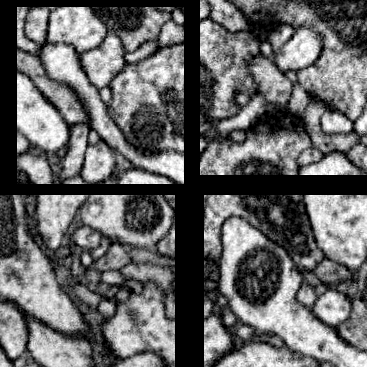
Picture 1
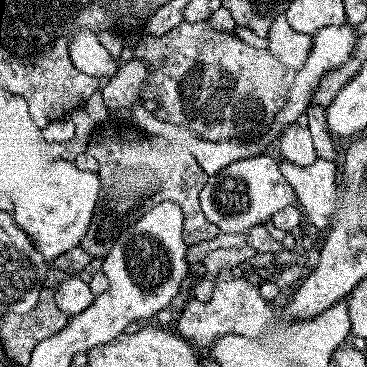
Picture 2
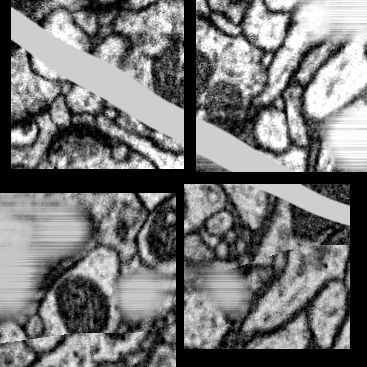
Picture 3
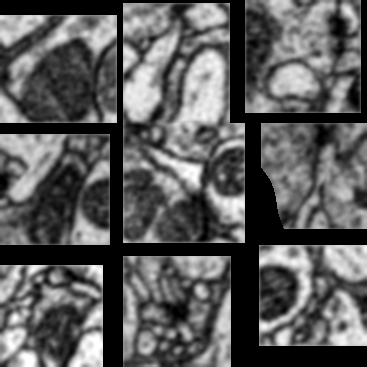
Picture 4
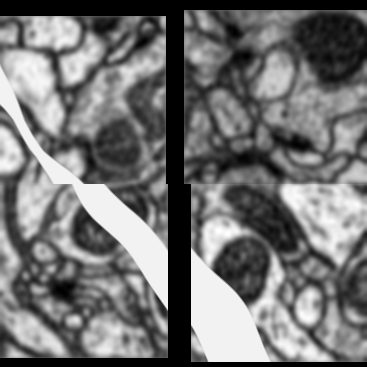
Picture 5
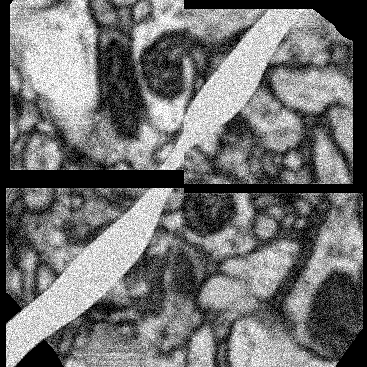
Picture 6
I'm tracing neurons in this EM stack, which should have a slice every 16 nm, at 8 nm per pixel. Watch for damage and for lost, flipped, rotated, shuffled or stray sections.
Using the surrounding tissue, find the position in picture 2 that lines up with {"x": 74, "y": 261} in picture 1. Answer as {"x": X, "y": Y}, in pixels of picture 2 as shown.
{"x": 300, "y": 241}

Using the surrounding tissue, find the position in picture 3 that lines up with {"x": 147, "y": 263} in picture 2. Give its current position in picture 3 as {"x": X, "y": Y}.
{"x": 81, "y": 309}

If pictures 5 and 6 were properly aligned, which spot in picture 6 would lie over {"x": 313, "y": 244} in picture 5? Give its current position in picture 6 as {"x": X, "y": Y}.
{"x": 94, "y": 33}

